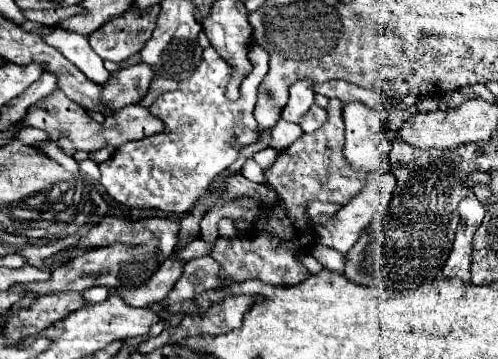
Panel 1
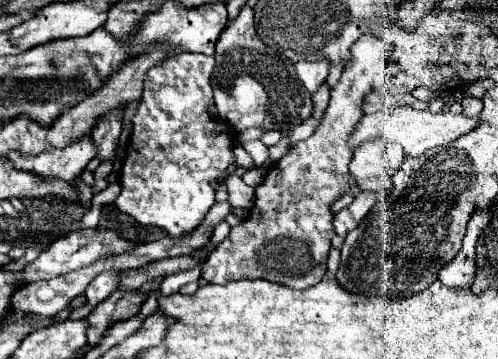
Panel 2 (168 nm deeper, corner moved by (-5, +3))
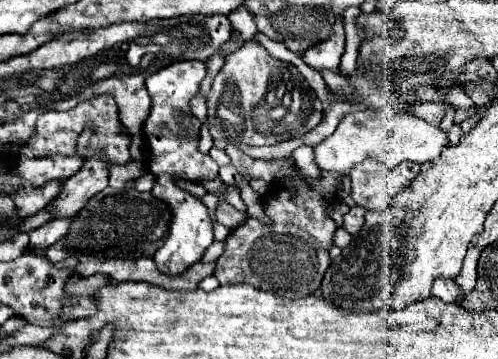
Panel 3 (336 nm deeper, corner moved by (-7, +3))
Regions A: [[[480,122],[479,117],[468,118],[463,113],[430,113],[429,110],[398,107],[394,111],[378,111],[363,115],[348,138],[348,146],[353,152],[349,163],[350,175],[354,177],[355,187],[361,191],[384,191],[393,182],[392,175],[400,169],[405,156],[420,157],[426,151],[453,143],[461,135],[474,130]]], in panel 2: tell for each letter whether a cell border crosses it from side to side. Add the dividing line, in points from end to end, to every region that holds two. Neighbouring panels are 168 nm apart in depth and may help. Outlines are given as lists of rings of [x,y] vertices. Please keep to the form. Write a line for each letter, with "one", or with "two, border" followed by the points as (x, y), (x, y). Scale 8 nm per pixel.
A: two, border (353, 152), (364, 141), (371, 138), (384, 137), (389, 142), (397, 144), (405, 155)

